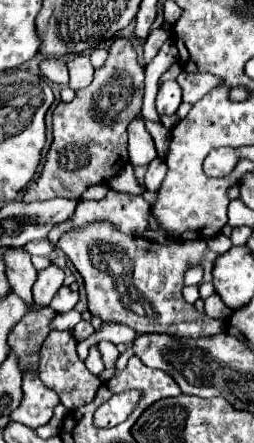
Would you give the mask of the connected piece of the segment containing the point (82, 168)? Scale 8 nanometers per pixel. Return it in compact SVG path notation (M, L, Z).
M117 38L111 48L105 64L95 70L93 82L77 90L77 96L73 102L59 102L55 112L53 112L53 144L51 150L47 152L47 162L43 166L43 172L39 180L33 182L23 192L23 202L35 202L35 200L51 200L51 198L69 198L75 200L79 198L91 184L103 184L109 178L113 178L121 166L129 162L127 156L127 126L133 118L141 114L141 100L143 100L143 78L145 70L137 62L137 52L131 44L129 38Z

